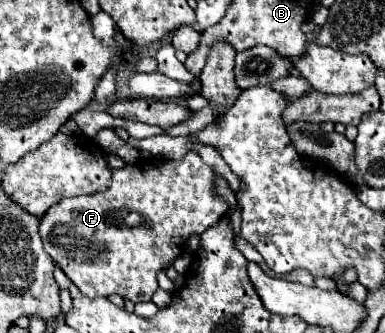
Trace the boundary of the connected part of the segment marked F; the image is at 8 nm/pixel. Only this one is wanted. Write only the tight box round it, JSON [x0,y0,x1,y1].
[40,153,228,303]

